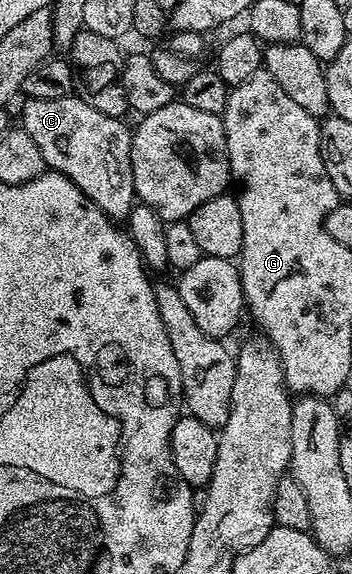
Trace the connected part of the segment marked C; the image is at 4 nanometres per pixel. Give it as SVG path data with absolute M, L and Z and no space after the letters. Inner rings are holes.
M69 95L62 99L34 99L27 98L25 105L20 109L19 124L34 139L38 151L42 151L42 159L45 166L53 173L66 175L90 199L106 214L113 219L127 218L136 201L134 191L134 175L132 174L132 129L124 126L125 123L119 117L107 117L98 111L98 107L90 107L90 103L84 101L83 96Z

